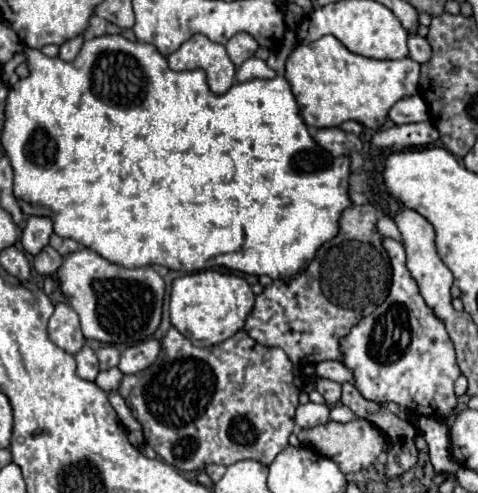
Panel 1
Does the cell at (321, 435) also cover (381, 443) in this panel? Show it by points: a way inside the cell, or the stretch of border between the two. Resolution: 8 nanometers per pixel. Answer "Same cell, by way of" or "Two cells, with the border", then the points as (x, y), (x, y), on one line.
Same cell, by way of (351, 448)

